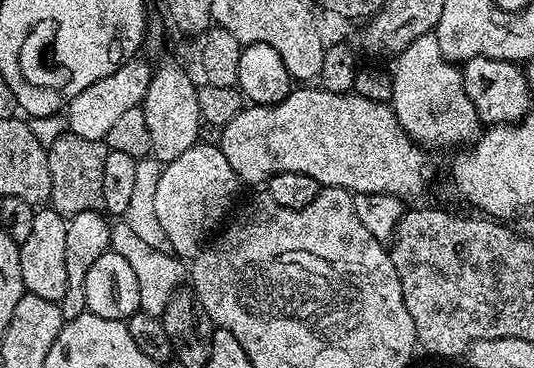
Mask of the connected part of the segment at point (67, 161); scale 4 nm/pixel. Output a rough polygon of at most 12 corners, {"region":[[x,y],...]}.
{"region":[[71,133],[46,147],[49,206],[105,212],[103,140]]}

